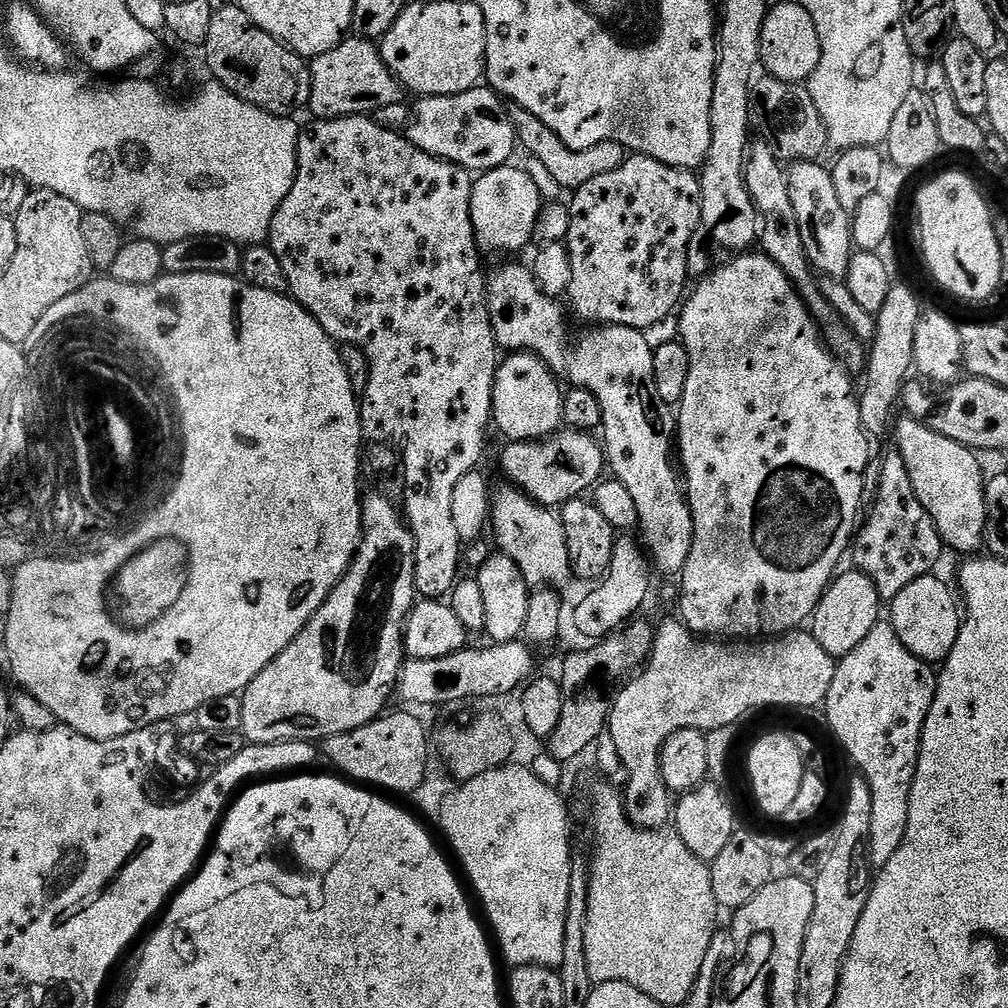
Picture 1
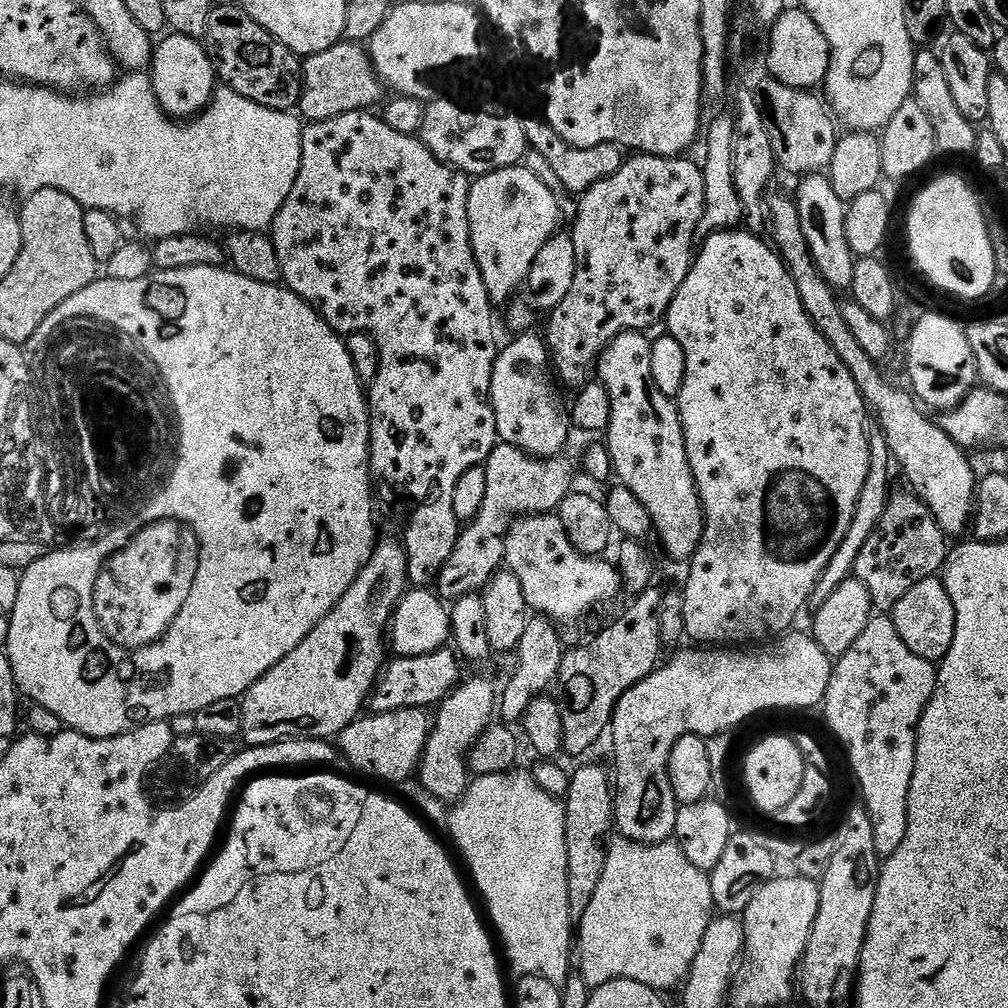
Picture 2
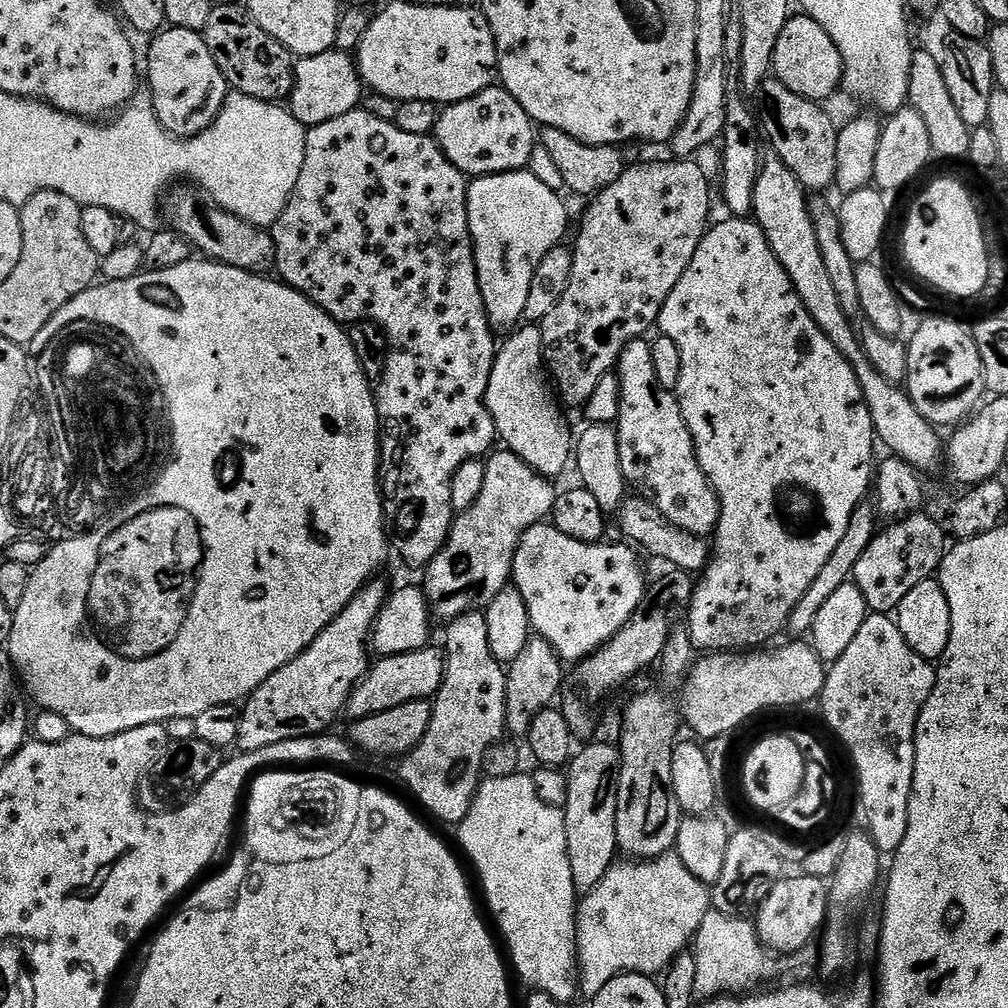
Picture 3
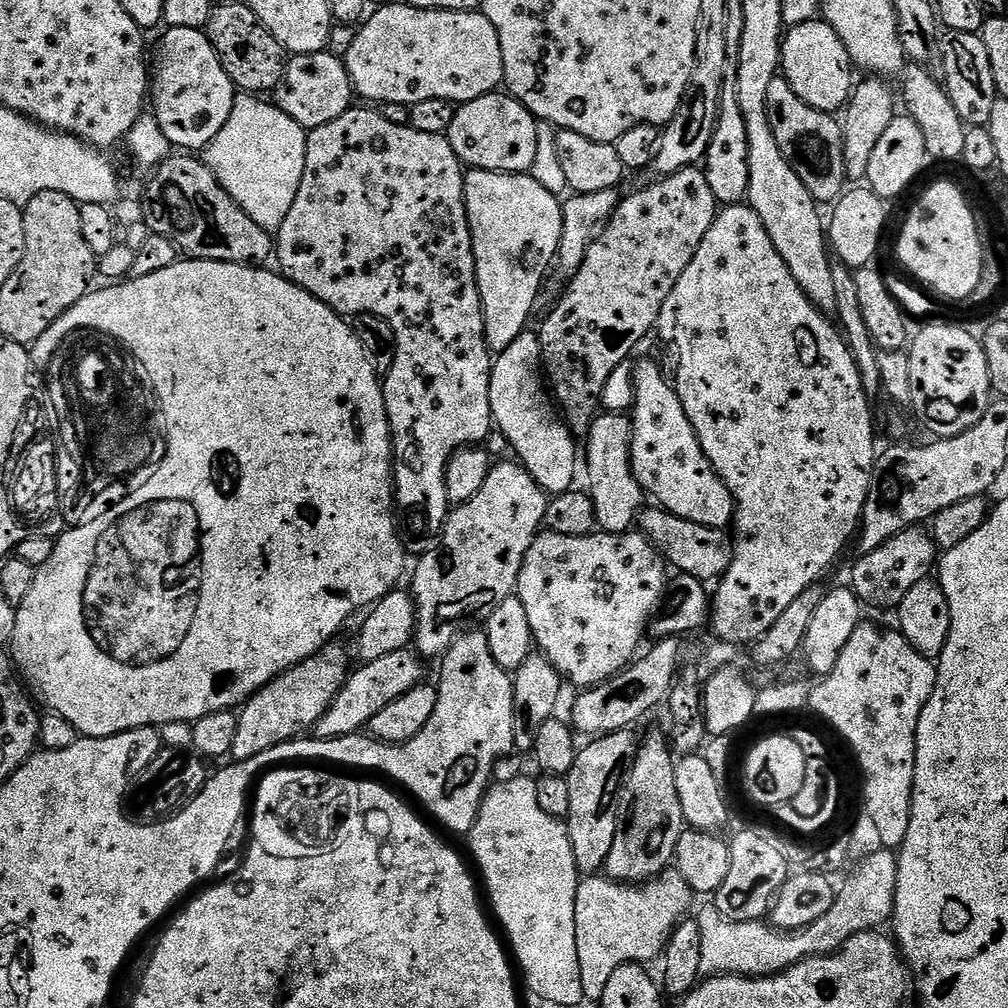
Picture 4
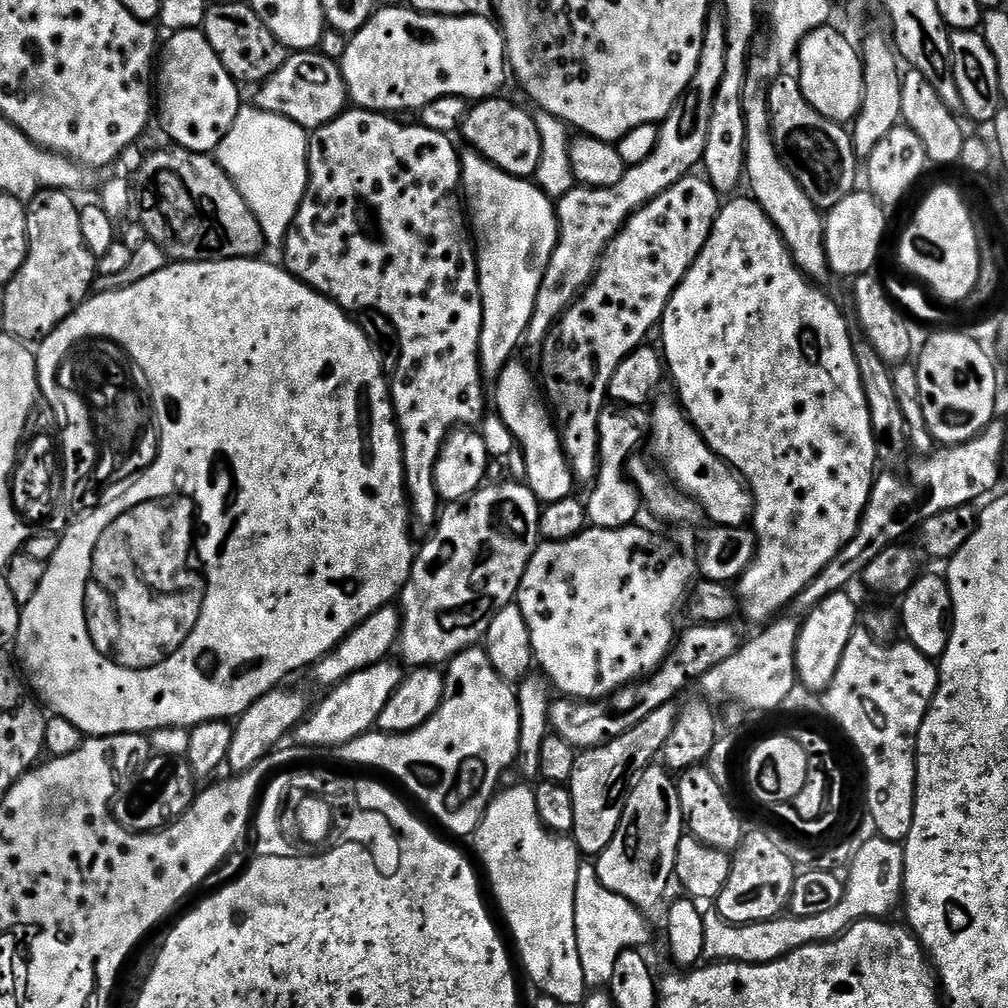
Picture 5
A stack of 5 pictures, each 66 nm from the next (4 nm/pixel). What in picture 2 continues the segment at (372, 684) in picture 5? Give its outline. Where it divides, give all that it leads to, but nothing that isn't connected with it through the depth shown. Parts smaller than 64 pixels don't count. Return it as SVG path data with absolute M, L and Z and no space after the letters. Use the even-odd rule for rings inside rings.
M451 647L439 648L434 654L421 656L402 656L387 661L378 681L378 687L370 697L373 713L407 708L435 709L461 683L461 657Z

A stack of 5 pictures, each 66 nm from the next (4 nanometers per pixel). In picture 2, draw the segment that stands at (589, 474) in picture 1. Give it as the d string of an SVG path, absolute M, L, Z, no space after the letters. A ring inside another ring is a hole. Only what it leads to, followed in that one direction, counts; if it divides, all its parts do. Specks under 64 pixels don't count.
M497 443L496 449L492 451L490 458L482 467L486 470L486 499L482 502L482 510L478 510L476 517L463 525L458 546L454 546L454 554L450 556L450 562L446 562L446 566L440 572L438 592L448 602L455 602L463 596L479 593L487 588L492 577L501 571L504 564L504 536L515 517L555 513L560 507L562 498L566 498L574 488L572 468L564 458L540 459L512 444Z

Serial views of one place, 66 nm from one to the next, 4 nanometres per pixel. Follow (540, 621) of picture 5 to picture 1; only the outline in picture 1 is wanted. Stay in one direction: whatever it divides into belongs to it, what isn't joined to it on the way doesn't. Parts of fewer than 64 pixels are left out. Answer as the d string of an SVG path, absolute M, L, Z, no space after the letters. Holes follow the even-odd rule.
M515 486L496 488L492 494L491 535L496 535L496 544L501 553L510 557L522 570L526 582L533 589L545 586L560 586L574 573L570 554L566 550L566 534L559 515L551 507L531 500L526 493Z

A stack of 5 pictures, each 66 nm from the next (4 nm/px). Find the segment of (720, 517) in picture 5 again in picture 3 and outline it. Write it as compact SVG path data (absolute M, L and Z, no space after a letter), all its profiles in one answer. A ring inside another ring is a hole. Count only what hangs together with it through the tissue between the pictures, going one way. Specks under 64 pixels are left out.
M647 339L632 340L624 347L623 354L620 355L618 365L618 379L620 382L620 415L616 417L615 429L618 438L618 450L621 452L622 474L624 475L627 487L631 489L635 495L648 500L658 510L658 514L662 514L662 518L666 518L666 522L670 522L678 530L688 532L691 536L711 537L716 531L716 523L720 517L720 503L716 501L716 492L710 486L710 482L706 478L706 474L702 474L702 466L696 457L694 450L694 442L690 430L686 426L686 422L682 418L682 410L680 402L676 399L671 391L668 392L664 388L660 388L660 376L656 373L656 356L652 353L652 348L647 344Z

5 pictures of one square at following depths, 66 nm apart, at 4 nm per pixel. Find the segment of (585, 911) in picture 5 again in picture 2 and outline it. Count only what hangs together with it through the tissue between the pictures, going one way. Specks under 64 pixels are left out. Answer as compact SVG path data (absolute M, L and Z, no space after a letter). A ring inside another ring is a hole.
M621 836L613 837L602 879L586 914L578 922L578 954L582 956L580 975L589 989L601 988L616 980L638 981L659 992L677 989L687 979L706 930L714 919L716 907L710 880L706 872L690 862L675 841L640 844Z

